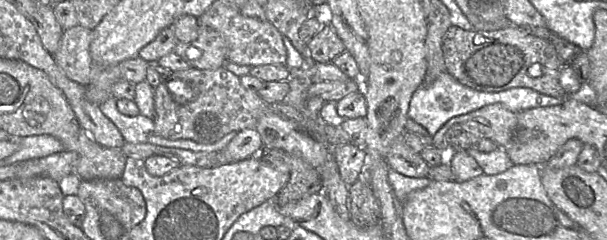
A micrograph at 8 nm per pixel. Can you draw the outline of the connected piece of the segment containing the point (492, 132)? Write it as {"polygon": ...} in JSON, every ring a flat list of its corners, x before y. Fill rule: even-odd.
{"polygon":[[500,104,487,105,468,114,450,119,434,136,432,136,431,147,443,150,444,152,452,153,450,152,450,143,453,141,448,140,451,138,458,138,462,134,467,134,478,140,482,138,490,139,497,144,498,148,505,148,513,138,516,129,516,113,511,112]]}

